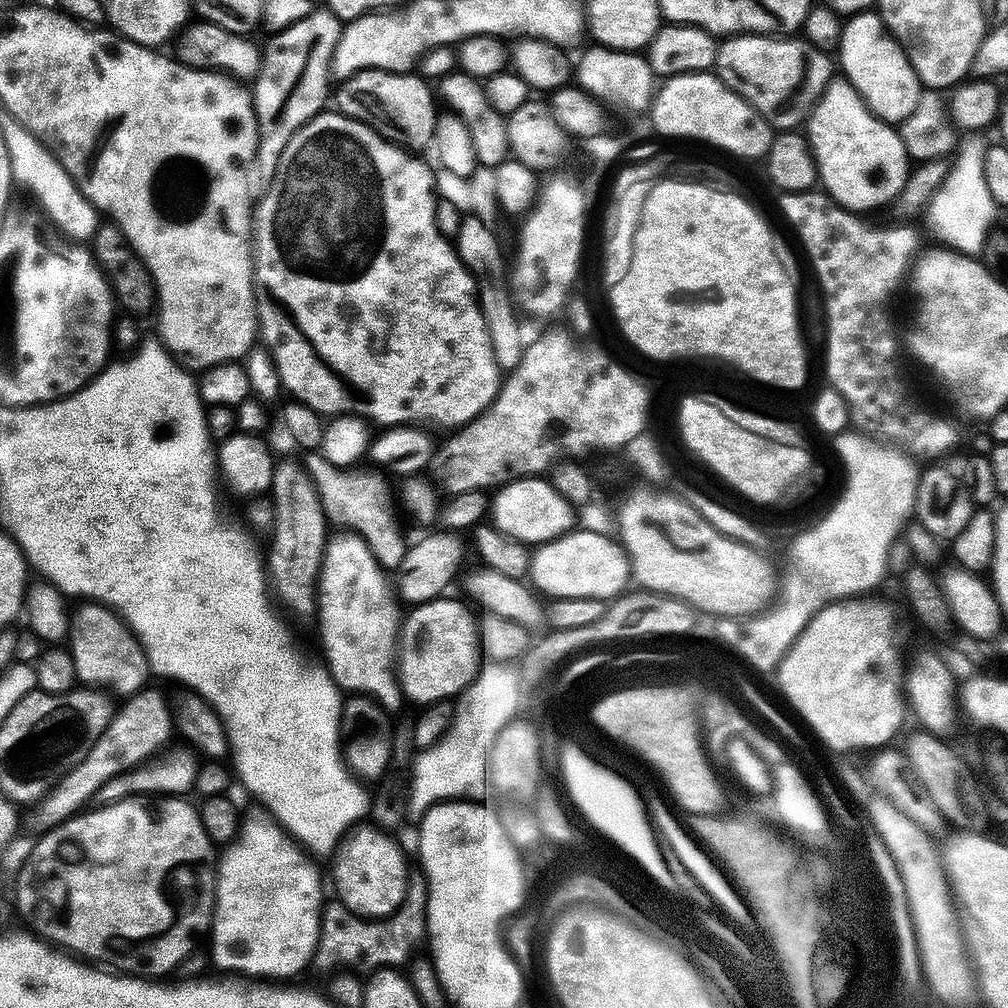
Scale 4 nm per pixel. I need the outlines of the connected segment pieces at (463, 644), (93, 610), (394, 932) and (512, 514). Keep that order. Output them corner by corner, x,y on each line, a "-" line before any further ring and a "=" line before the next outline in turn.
441,598
438,600
431,600
429,604
422,604
411,609
412,612
407,613
406,619
402,624
402,639
398,649
398,679
400,681
400,686
405,697
408,696
416,704
424,704
422,706
440,706
443,700
448,700
451,698
459,697
461,693
467,691
473,682
475,682
477,676
479,675
482,667
482,645
481,645
481,625
478,623
477,617
472,617
472,612
463,604
460,600
448,600
449,598
=
95,602
81,604
84,605
80,609
75,609
70,637
70,651
79,683
96,690
107,690
113,697
131,698
145,691
150,677
148,659
132,629
111,608
=
423,875
411,877
408,896
400,909
387,918
365,918
350,911
342,902
329,903
320,922
320,947
315,967
338,968
353,974
400,970
412,951
425,943
428,935
428,883
=
524,477
503,485
493,497
490,516
495,529
504,537
532,548
554,544
577,529
577,509
564,498
555,485
543,477

